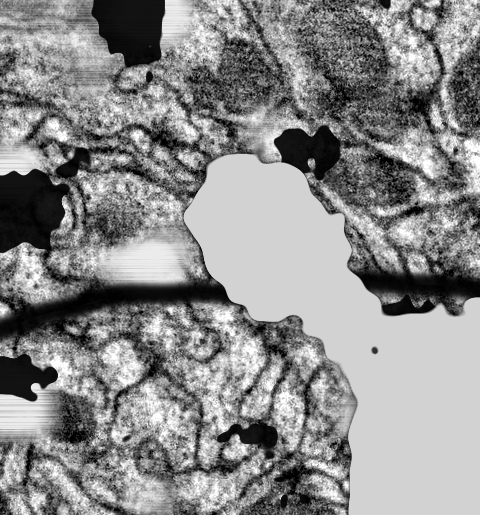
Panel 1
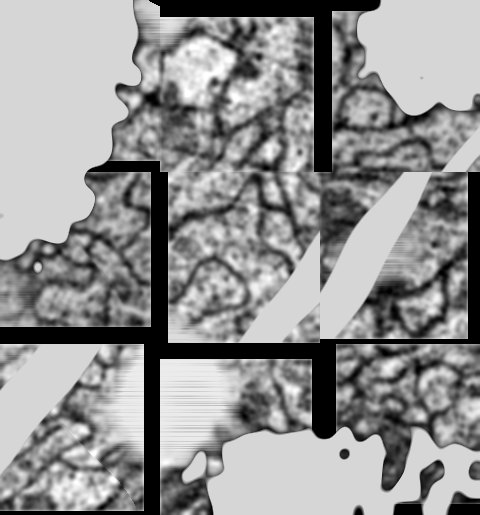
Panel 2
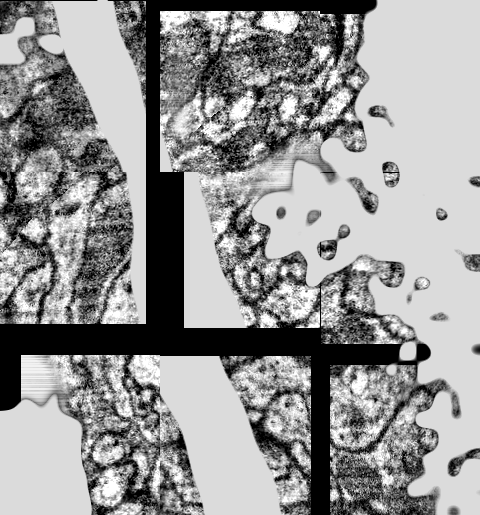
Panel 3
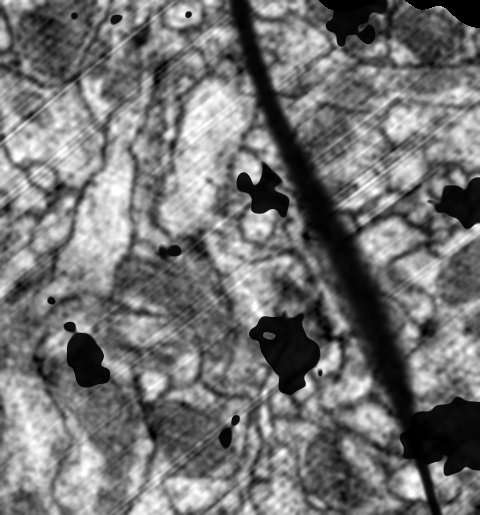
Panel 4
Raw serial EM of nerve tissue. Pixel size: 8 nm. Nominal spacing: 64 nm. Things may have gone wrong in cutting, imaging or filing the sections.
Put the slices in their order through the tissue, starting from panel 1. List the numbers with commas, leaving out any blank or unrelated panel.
1, 2, 3, 4

